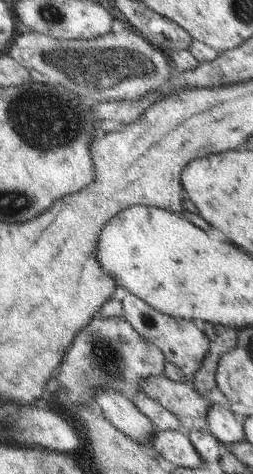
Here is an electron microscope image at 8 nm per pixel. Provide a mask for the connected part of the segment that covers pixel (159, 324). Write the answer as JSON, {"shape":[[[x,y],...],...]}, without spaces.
{"shape":[[[128,292],[121,301],[121,305],[125,318],[134,326],[136,332],[157,346],[165,354],[167,363],[180,369],[186,380],[190,381],[208,353],[209,339],[206,334],[198,329],[191,320],[168,317],[159,311],[144,307],[144,303],[140,303],[140,300],[134,297],[133,293]]]}

